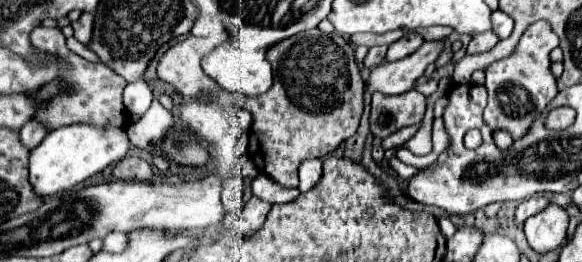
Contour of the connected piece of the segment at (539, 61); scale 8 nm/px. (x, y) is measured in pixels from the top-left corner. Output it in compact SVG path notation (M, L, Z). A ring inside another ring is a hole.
M538 20L522 34L516 50L486 68L486 90L488 106L484 110L484 120L492 130L504 128L512 138L522 138L538 114L548 106L548 102L558 94L556 78L550 70L550 52L558 46L558 36L554 34L548 20Z

